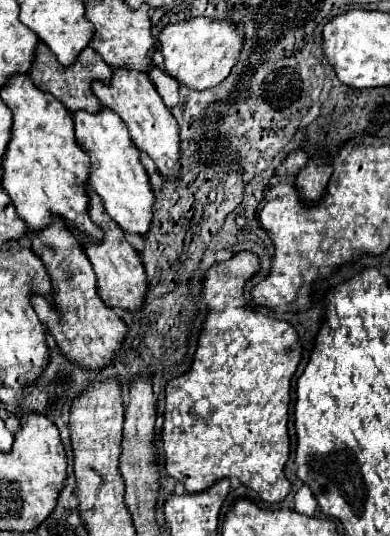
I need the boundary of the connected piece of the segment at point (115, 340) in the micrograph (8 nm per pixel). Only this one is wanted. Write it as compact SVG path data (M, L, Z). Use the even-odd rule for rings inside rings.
M52 217L52 223L40 231L24 233L24 239L30 241L32 251L42 259L52 279L50 297L32 295L32 307L38 319L48 325L56 345L66 353L68 359L90 369L108 365L126 335L126 323L120 319L116 309L108 307L100 299L96 287L96 273L82 245L76 241L70 229L66 229L60 217Z

